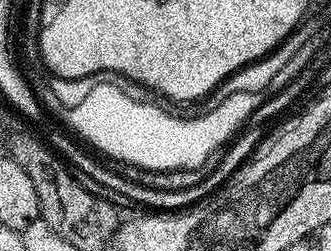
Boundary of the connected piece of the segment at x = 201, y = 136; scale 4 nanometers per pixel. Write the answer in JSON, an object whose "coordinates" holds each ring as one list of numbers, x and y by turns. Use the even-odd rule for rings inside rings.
{"coordinates":[[152,90,124,96,88,94,73,106,73,112,60,127,74,137,82,136,85,139,82,141,100,150,106,161,137,168,138,174,145,176,143,185,148,190,183,194,213,184,215,176,231,158,236,143,245,136,265,139,267,124,257,110,266,97,265,92,236,92,175,100]]}

